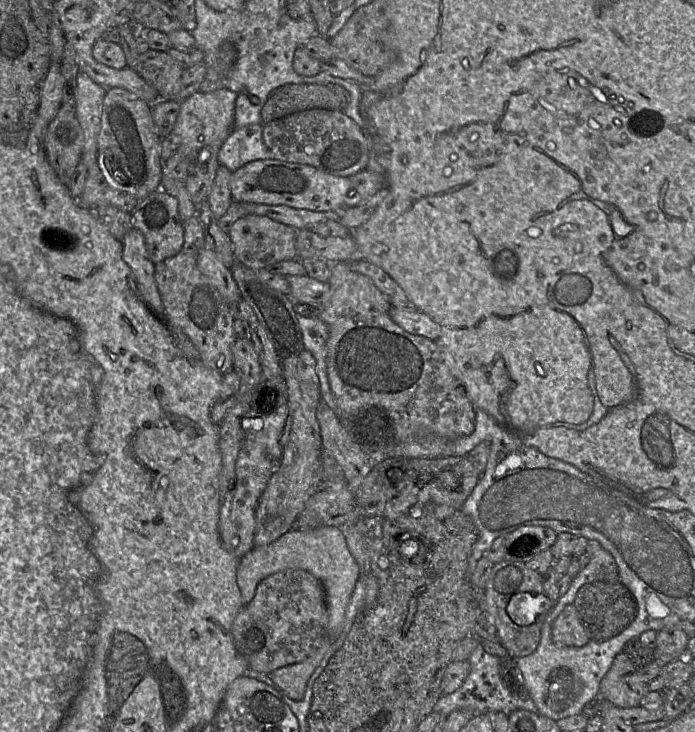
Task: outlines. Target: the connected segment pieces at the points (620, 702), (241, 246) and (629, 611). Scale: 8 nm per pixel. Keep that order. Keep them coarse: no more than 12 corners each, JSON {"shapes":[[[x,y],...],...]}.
{"shapes":[[[616,655],[600,697],[616,707],[640,706],[648,684],[630,658]],[[246,215],[228,235],[236,261],[258,271],[297,258],[298,230]],[[620,582],[587,583],[573,604],[595,642],[618,636],[638,614]]]}

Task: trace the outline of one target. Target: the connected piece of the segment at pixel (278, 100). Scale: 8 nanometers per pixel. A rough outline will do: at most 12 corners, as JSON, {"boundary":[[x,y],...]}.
{"boundary":[[335,83],[272,90],[262,124],[309,109],[344,112],[350,93]]}

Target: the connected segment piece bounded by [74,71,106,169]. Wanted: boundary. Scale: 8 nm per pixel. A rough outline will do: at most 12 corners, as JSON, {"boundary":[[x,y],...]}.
{"boundary":[[79,71],[76,117],[84,135],[81,161],[97,163],[105,90]]}

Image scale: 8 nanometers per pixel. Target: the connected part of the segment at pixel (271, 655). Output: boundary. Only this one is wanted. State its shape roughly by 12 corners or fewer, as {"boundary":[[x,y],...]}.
{"boundary":[[264,578],[231,633],[250,673],[307,660],[327,639],[321,582]]}

